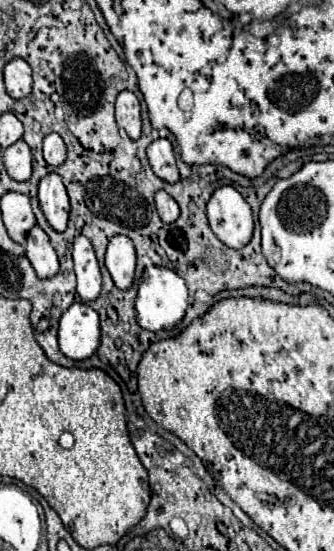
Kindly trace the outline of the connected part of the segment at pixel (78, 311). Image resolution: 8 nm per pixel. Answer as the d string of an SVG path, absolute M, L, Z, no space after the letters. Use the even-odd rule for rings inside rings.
M75 302L61 316L59 322L59 348L71 360L85 360L95 354L101 340L99 314L83 304Z

